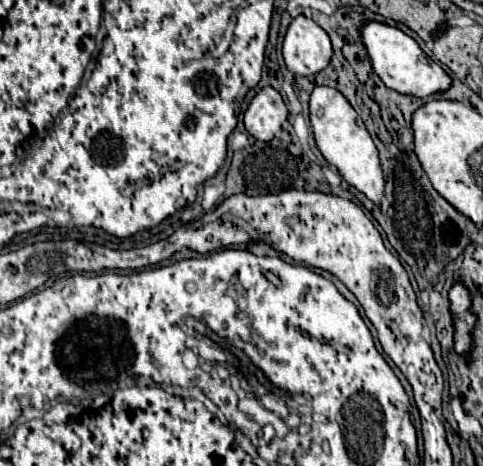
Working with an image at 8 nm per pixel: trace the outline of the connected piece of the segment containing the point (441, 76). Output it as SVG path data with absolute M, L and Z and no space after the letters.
M367 20L363 22L361 30L361 42L367 50L367 56L371 60L371 68L373 72L383 80L385 86L401 92L401 94L411 94L411 96L431 96L439 90L447 90L451 86L451 78L447 76L447 72L433 62L421 48L419 44L407 36L405 32L401 32L395 26L387 26L375 20Z

